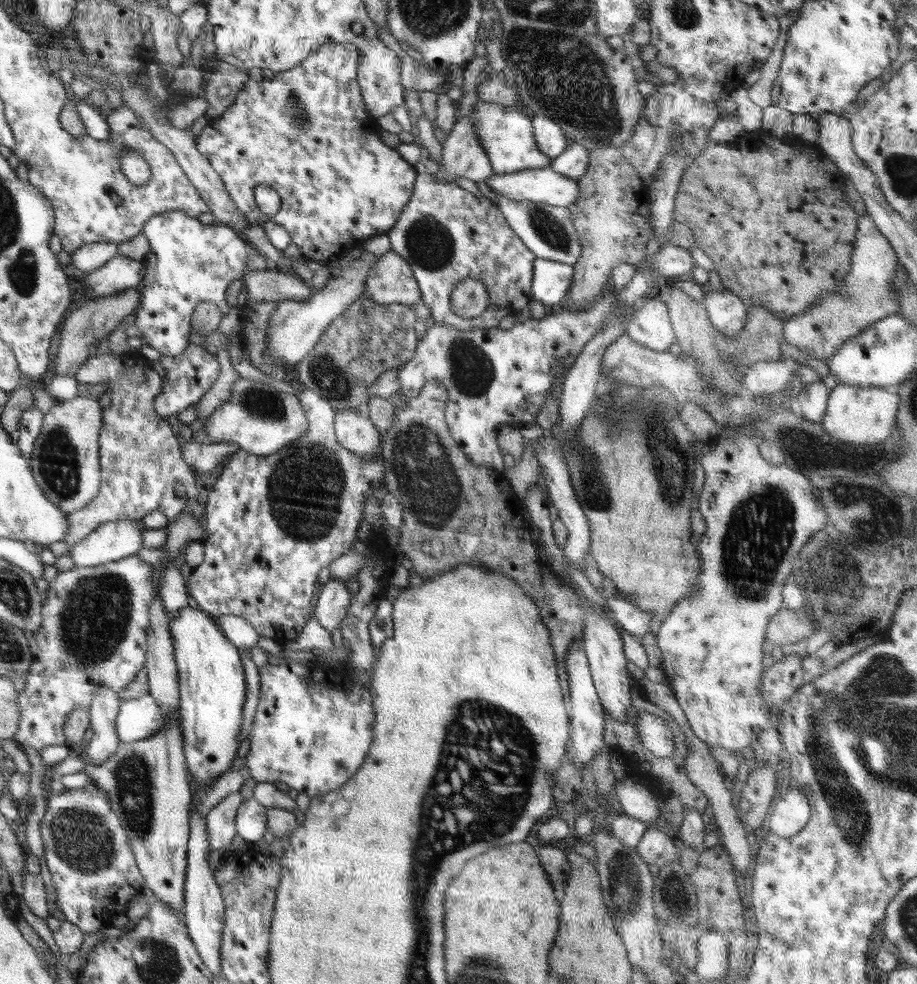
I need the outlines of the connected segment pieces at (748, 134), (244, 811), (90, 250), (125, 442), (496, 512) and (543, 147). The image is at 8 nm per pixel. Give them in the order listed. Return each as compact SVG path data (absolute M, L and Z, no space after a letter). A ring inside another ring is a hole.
M760 128L754 131L745 131L732 143L709 143L700 151L700 155L692 160L688 168L682 174L682 180L678 186L675 196L674 217L675 220L686 224L695 236L696 245L710 257L716 266L716 273L720 275L722 284L735 296L738 296L745 308L758 306L769 309L774 313L782 314L786 318L796 317L803 314L811 306L815 306L819 300L827 298L836 289L842 286L841 281L851 268L851 255L855 244L855 235L859 215L852 210L848 200L844 198L842 189L847 175L842 171L838 172L834 168L834 163L828 160L828 155L822 154L818 150L818 167L814 165L814 156L810 152L806 153L807 144L795 138L793 135L777 137L771 131Z
M253 797L242 802L235 818L235 829L238 836L251 843L263 838L264 832L267 831L267 809Z
M96 242L76 250L72 255L72 263L85 273L92 273L112 261L118 253L116 242Z
M95 349L74 375L77 382L108 394L110 406L102 409L100 490L84 508L69 512L68 532L62 540L70 546L107 522L136 522L154 511L159 511L168 523L181 512L194 513L199 521L204 519L203 507L198 502L197 473L182 458L170 422L154 412L154 397L162 392L163 378L151 366L138 351L115 355L105 349ZM178 482L186 488L184 496L176 495L174 488Z
M437 381L426 382L416 397L406 399L405 406L395 406L394 422L382 434L382 459L385 469L383 479L386 481L386 488L402 505L400 550L404 557L410 558L413 564L411 569L423 579L432 578L442 571L466 563L476 565L476 568L492 567L494 571L500 571L506 577L514 579L524 592L534 599L534 604L542 615L542 623L550 631L550 645L556 659L561 691L563 696L568 698L570 691L566 654L578 638L584 640L584 607L580 605L578 597L572 593L568 583L552 571L546 558L543 559L542 552L537 548L536 532L524 519L520 499L513 492L504 473L487 465L474 465L459 449L449 433L445 414L447 404L446 388Z
M535 114L532 118L532 127L534 127L534 139L536 145L542 153L548 155L550 160L562 154L568 142L562 127L544 114Z

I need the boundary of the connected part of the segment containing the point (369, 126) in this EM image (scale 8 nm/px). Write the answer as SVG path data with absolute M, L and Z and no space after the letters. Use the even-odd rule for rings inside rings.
M338 42L319 46L298 66L276 73L272 80L262 79L260 82L253 80L246 82L244 88L235 97L234 104L229 106L222 115L210 120L202 128L202 131L195 136L198 152L212 164L212 168L224 182L223 186L226 186L226 192L232 198L235 210L244 214L244 222L250 225L255 222L260 224L261 221L269 220L284 226L284 229L291 236L291 243L297 246L297 250L302 254L302 257L305 260L309 259L319 264L332 263L352 248L363 247L368 240L374 239L376 236L386 235L398 221L402 209L412 197L414 183L416 183L417 172L414 166L403 159L397 149L380 142L379 124L377 119L368 114L356 79L358 76L358 58L360 58L360 51L354 43ZM262 183L274 188L281 198L281 207L276 214L262 213L253 201L254 188Z

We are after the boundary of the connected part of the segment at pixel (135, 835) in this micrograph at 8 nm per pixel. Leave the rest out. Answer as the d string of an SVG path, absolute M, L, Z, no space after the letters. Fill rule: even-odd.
M169 720L153 736L130 743L120 743L117 752L104 760L100 766L84 766L88 777L95 781L102 791L109 795L113 812L122 822L126 834L133 842L134 855L138 866L145 875L146 886L158 899L172 907L172 913L178 919L184 919L184 883L187 869L187 845L189 840L190 812L192 810L192 792L187 774L186 759L183 752L183 737L179 722Z

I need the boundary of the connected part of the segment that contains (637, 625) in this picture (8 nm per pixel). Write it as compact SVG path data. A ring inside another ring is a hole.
M618 598L607 600L607 607L613 612L613 617L621 627L635 637L642 638L650 632L652 612L644 612L628 602L620 602Z

